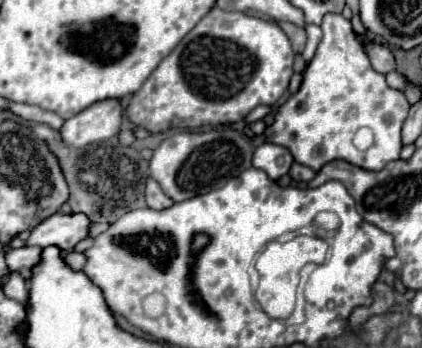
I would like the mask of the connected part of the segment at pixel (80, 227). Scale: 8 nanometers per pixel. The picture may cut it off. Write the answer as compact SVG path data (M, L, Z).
M54 213L46 219L42 219L32 233L28 235L24 245L38 245L38 247L50 247L56 245L62 251L72 251L78 241L88 237L88 225L90 219L82 213L74 215L60 215Z

